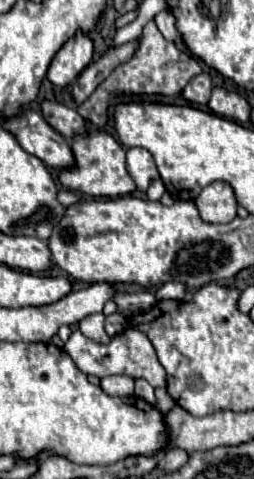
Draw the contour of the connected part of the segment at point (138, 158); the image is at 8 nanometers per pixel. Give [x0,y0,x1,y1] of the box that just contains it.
[127,147,159,191]

